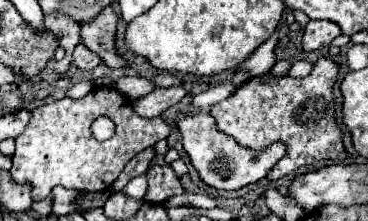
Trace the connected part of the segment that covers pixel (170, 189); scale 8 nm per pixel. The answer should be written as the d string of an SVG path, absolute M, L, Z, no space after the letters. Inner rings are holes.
M168 164L150 166L150 170L146 174L148 174L148 192L144 196L144 202L162 204L166 198L178 196L184 192L178 176L174 174L174 170Z

